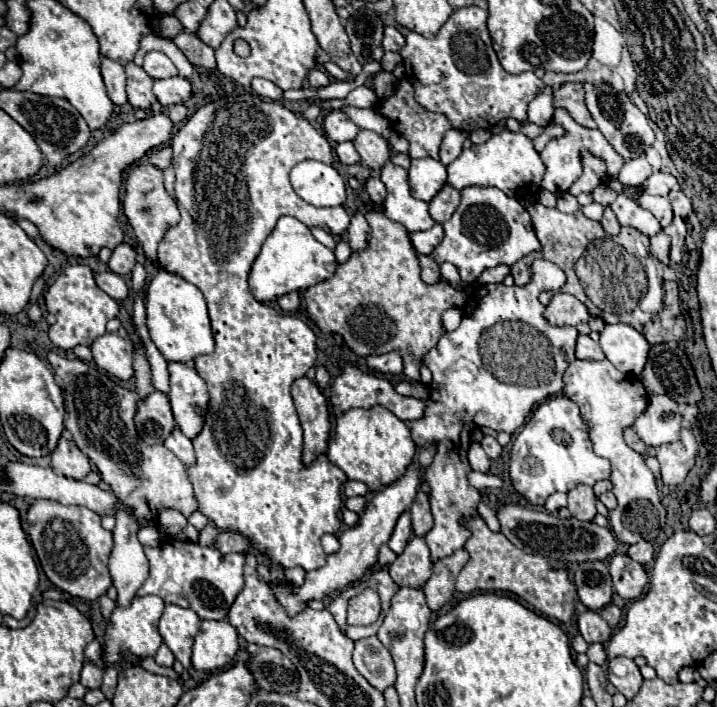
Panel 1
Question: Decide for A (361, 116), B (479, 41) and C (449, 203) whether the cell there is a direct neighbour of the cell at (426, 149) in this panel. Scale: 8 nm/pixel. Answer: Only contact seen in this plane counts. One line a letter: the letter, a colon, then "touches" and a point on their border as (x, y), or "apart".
A: touches (387, 119)
B: touches (425, 107)
C: apart

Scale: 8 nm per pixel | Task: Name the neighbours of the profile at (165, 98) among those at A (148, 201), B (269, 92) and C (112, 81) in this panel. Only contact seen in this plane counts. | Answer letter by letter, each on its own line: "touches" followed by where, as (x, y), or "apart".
A: apart
B: apart
C: apart

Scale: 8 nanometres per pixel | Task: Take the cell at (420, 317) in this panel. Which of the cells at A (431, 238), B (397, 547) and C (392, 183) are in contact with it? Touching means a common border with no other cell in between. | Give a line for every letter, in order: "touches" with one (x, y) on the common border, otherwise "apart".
A: touches (412, 244)
B: apart
C: touches (396, 221)

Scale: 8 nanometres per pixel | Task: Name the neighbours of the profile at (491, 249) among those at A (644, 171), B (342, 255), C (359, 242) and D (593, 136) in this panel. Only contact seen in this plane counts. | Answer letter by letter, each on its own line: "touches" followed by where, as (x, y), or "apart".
A: apart
B: apart
C: apart
D: apart

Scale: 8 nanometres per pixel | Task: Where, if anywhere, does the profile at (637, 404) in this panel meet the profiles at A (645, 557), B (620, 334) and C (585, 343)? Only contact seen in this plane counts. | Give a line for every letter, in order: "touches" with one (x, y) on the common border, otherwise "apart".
A: touches (641, 539)
B: touches (619, 369)
C: touches (589, 359)

